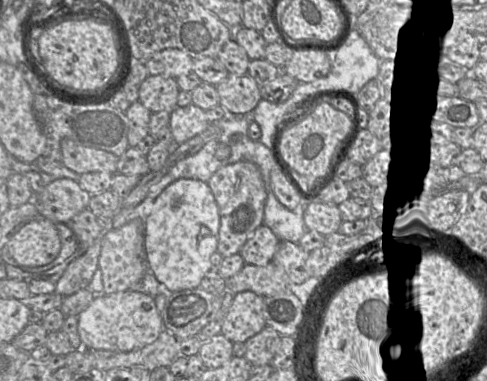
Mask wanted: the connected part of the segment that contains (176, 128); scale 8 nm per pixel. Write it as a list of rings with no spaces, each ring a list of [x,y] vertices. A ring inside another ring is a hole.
[[[193,105],[176,107],[170,113],[169,128],[175,145],[180,145],[203,132],[208,126],[206,111]]]

